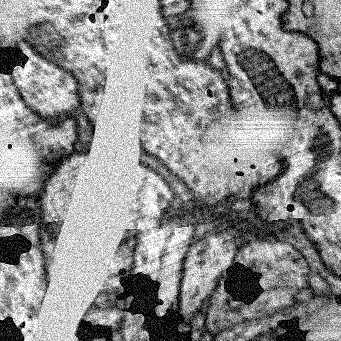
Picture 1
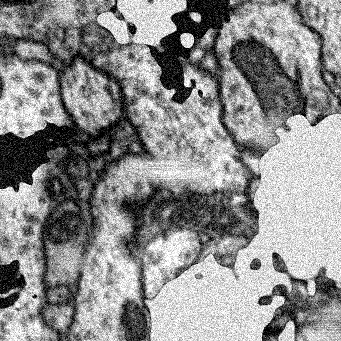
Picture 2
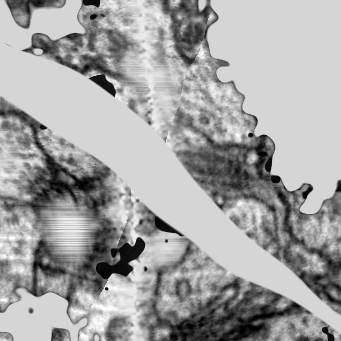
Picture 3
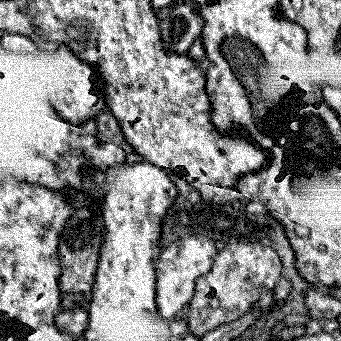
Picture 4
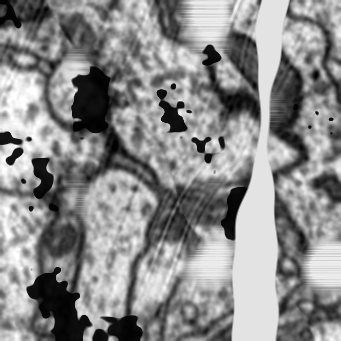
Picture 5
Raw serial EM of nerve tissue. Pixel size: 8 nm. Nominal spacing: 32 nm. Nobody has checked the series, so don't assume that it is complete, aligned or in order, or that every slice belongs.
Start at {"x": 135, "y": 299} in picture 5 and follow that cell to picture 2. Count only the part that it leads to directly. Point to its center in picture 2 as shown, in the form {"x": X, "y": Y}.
{"x": 162, "y": 258}

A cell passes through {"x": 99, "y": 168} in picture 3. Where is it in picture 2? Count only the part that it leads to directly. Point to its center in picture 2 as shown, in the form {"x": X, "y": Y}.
{"x": 95, "y": 101}

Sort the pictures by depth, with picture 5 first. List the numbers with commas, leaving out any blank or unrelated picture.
5, 1, 4, 2, 3

